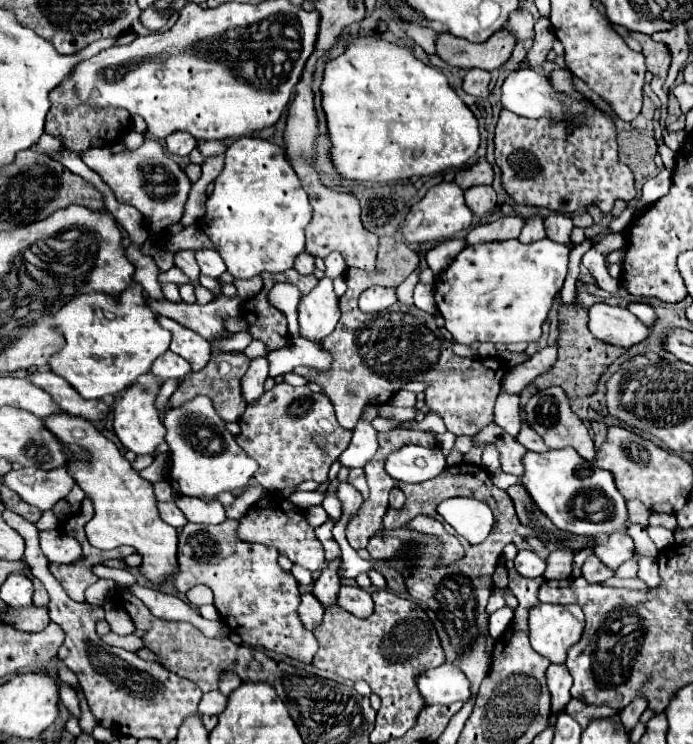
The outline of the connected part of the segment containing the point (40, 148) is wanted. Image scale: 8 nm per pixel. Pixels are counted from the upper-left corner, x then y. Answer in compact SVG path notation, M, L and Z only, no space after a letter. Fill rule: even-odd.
M44 133L42 139L36 143L36 151L38 153L52 153L52 151L60 151L60 149L64 149L60 139L56 139L56 137L48 135L48 133Z

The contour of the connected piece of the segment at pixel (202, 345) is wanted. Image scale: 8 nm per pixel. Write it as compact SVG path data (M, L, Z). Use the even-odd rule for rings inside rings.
M158 317L158 323L172 333L170 351L174 351L176 355L182 355L182 359L190 363L194 373L206 367L212 355L212 347L208 339L202 339L198 333L190 331L188 327L182 327L176 321L170 321L168 317Z

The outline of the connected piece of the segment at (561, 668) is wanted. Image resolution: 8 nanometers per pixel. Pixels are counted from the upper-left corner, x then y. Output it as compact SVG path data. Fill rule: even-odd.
M550 665L548 667L548 689L552 693L552 717L548 721L548 725L556 723L556 715L562 713L568 705L570 697L570 687L572 687L572 677L568 675L566 665Z

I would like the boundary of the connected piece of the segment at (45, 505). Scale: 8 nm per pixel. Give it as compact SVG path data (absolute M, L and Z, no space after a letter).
M34 467L18 469L4 475L2 481L26 503L38 507L40 511L52 509L60 499L70 493L74 485L74 479L62 467L56 471L40 471Z

